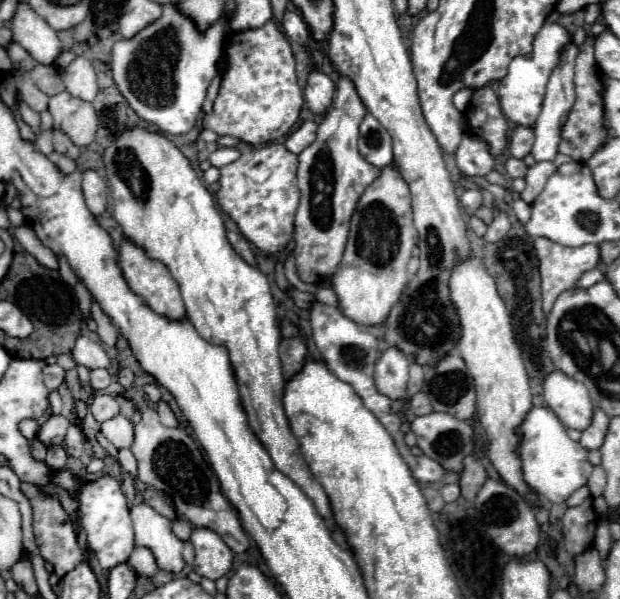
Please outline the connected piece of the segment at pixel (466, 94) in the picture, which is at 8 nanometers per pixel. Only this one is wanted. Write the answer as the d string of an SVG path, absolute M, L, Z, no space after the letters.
M468 87L460 89L460 91L454 95L454 105L456 105L456 109L458 109L458 111L464 111L464 109L468 107L470 99L472 99L472 89L468 89Z

